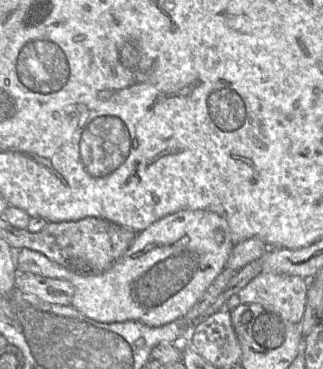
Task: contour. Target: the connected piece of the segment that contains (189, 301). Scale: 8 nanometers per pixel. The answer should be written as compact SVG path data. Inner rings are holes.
M185 209L164 216L137 233L125 253L100 274L75 274L27 248L19 250L16 269L71 282L75 287L71 306L95 321L133 320L158 327L186 315L223 271L234 245L223 217L208 210Z

